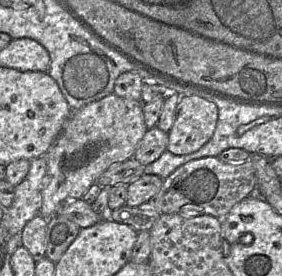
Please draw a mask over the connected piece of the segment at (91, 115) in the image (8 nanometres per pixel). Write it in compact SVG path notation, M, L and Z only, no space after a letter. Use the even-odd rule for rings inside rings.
M114 92L73 110L61 134L44 155L47 173L39 215L50 218L66 201L81 199L112 164L134 156L147 130L142 101L126 99Z

